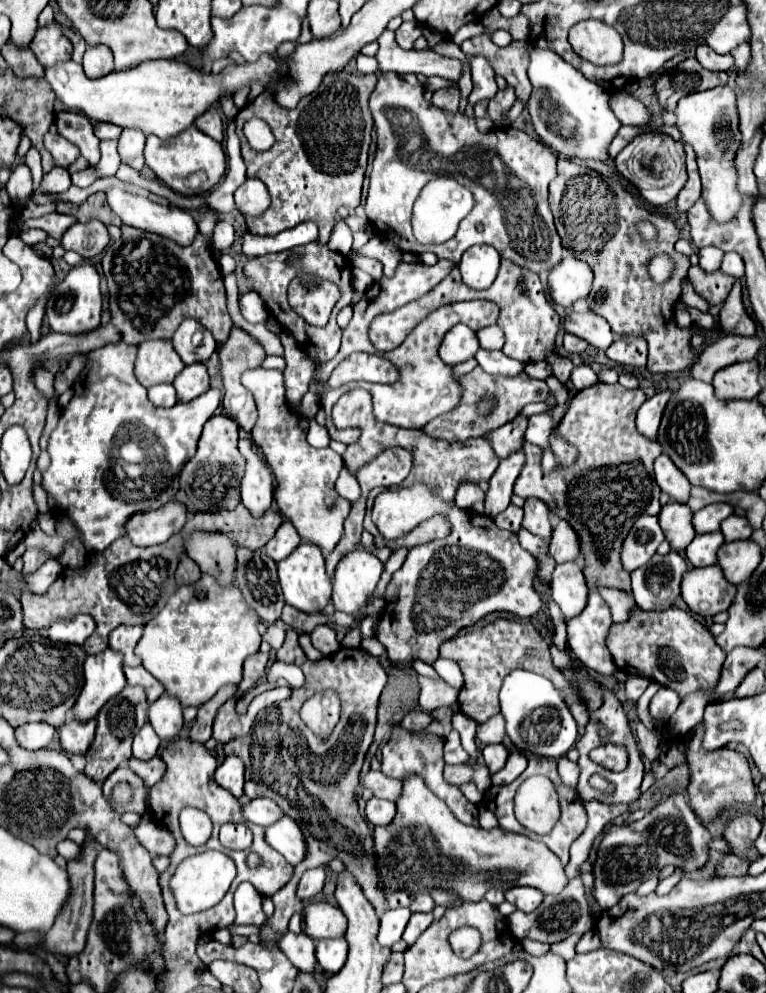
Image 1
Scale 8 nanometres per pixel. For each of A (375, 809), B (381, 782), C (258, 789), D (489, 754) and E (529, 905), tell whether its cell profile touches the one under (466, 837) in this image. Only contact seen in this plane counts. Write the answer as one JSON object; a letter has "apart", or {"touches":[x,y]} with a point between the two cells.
{"A":{"touches":[391,819]},"B":{"touches":[400,791]},"C":{"touches":[374,863]},"D":"apart","E":{"touches":[532,887]}}

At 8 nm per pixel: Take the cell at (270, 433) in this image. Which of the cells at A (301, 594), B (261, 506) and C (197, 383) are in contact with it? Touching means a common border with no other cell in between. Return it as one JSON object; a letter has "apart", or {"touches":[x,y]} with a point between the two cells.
{"A":{"touches":[314,544]},"B":{"touches":[274,482]},"C":"apart"}

